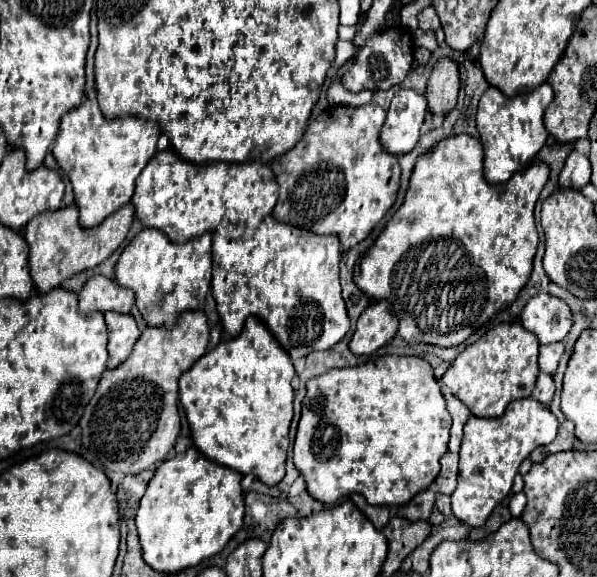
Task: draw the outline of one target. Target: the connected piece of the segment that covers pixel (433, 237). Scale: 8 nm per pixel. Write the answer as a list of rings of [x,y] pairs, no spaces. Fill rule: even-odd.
[[[471,135],[445,137],[421,155],[415,163],[403,205],[355,267],[355,283],[363,293],[377,299],[377,303],[371,303],[359,317],[349,341],[351,353],[371,355],[397,333],[397,323],[399,337],[409,343],[453,347],[467,341],[497,311],[507,309],[531,277],[531,263],[539,241],[533,211],[547,179],[547,163],[535,161],[517,171],[507,183],[487,183],[483,177],[483,145]],[[379,299],[387,299],[399,319]]]

